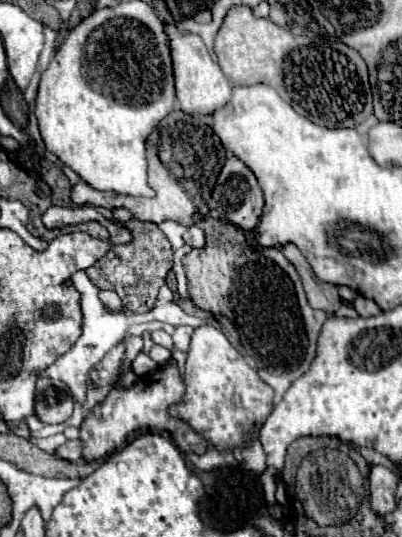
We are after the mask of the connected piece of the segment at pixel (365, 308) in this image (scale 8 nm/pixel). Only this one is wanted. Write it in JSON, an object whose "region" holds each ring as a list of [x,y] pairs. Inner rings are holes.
{"region":[[[357,296],[357,298],[353,300],[353,308],[357,310],[359,316],[377,316],[377,314],[381,312],[379,306],[377,306],[373,300],[365,298],[365,296]]]}

